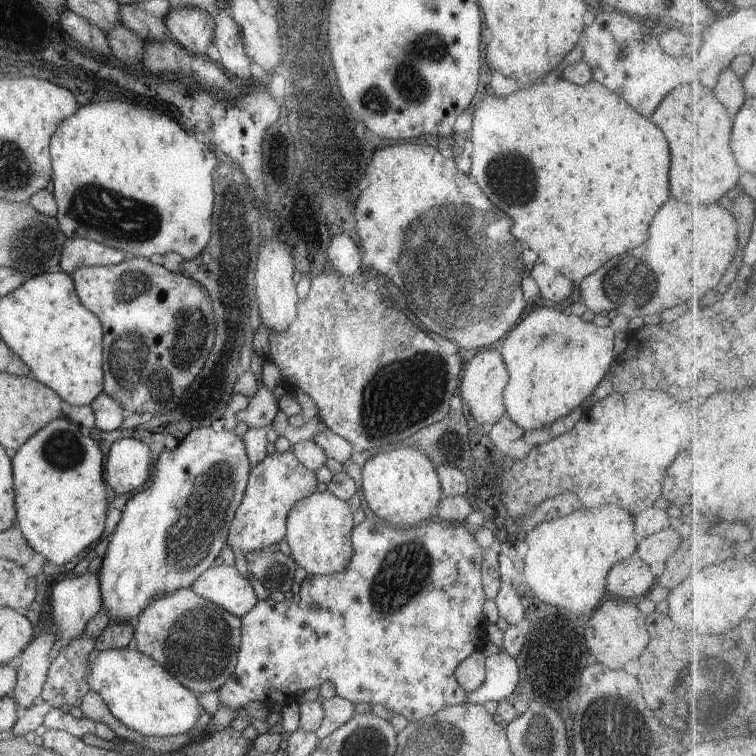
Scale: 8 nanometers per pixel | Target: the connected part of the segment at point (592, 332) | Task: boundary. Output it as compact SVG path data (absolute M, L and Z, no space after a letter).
M538 308L515 324L500 342L498 351L509 372L503 402L514 424L526 430L544 428L568 416L607 377L614 353L615 332L585 321L566 310Z

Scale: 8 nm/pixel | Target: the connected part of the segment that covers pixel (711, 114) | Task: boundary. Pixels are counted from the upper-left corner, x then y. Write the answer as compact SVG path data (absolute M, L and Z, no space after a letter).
M703 82L679 85L664 96L649 119L662 129L669 144L669 188L672 199L682 201L682 204L718 203L740 185L743 168L733 148L735 118L730 114L728 106L718 98L715 89Z

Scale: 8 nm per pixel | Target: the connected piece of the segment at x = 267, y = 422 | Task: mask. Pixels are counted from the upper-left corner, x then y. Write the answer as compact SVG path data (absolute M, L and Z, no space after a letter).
M260 379L256 396L249 399L246 406L243 406L235 415L238 423L244 422L248 428L270 428L278 410L279 402L274 400L274 394L264 386Z

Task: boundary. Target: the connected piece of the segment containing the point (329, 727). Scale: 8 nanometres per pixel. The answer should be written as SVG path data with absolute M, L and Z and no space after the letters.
M338 695L325 699L322 706L324 711L322 724L315 732L320 741L338 730L355 715L355 703Z

